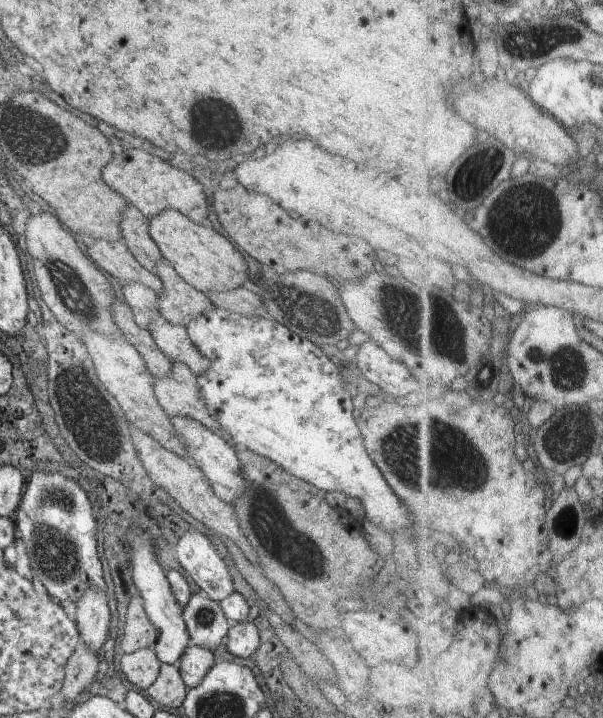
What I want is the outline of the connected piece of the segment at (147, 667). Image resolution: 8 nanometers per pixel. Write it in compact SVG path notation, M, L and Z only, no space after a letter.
M141 648L133 653L124 653L120 658L122 672L136 686L146 690L158 678L161 662L153 649Z

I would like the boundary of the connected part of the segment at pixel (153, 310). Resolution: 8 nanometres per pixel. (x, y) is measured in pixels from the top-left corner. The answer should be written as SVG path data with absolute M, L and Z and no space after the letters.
M136 282L123 285L122 292L124 301L132 306L133 318L140 325L140 328L148 330L151 320L158 321L161 315L158 314L158 297L154 290L137 285Z

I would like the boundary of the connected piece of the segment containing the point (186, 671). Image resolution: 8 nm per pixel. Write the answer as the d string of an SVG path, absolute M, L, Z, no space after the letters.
M189 644L176 665L187 688L194 688L215 665L214 654L208 648Z

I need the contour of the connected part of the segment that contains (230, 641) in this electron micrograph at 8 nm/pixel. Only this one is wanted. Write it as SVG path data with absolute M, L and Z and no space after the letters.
M248 620L231 625L225 639L228 652L237 658L248 658L256 653L261 645L257 626Z

